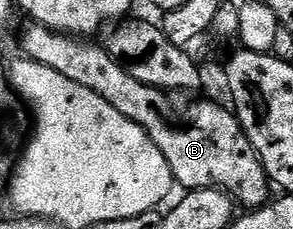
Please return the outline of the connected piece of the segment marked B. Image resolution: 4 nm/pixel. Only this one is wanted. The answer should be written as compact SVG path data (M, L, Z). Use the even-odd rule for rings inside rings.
M31 23L29 27L22 32L22 48L26 51L23 52L25 59L35 60L38 64L48 66L52 70L64 74L64 78L72 78L72 82L100 94L100 98L104 98L104 102L108 102L108 106L112 106L120 114L124 114L124 118L136 122L136 126L143 128L148 134L148 138L152 138L152 142L156 142L156 150L160 150L160 154L164 154L177 183L184 185L189 190L221 188L222 191L229 192L241 207L243 204L242 208L246 210L258 209L271 199L270 178L267 176L252 142L248 142L248 134L244 134L237 116L229 107L221 108L220 105L213 104L210 100L202 100L194 108L194 124L177 124L174 121L174 108L170 105L171 97L161 88L153 88L144 82L136 82L136 78L132 78L132 74L125 72L110 57L109 52L101 43L90 44L94 42L86 38L71 38L63 33L54 32L43 24Z

